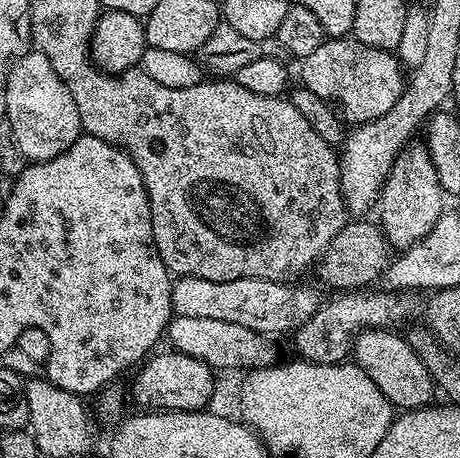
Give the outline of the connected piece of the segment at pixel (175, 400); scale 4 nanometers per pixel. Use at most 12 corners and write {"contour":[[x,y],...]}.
{"contour":[[174,349],[134,372],[136,408],[201,411],[217,382]]}

